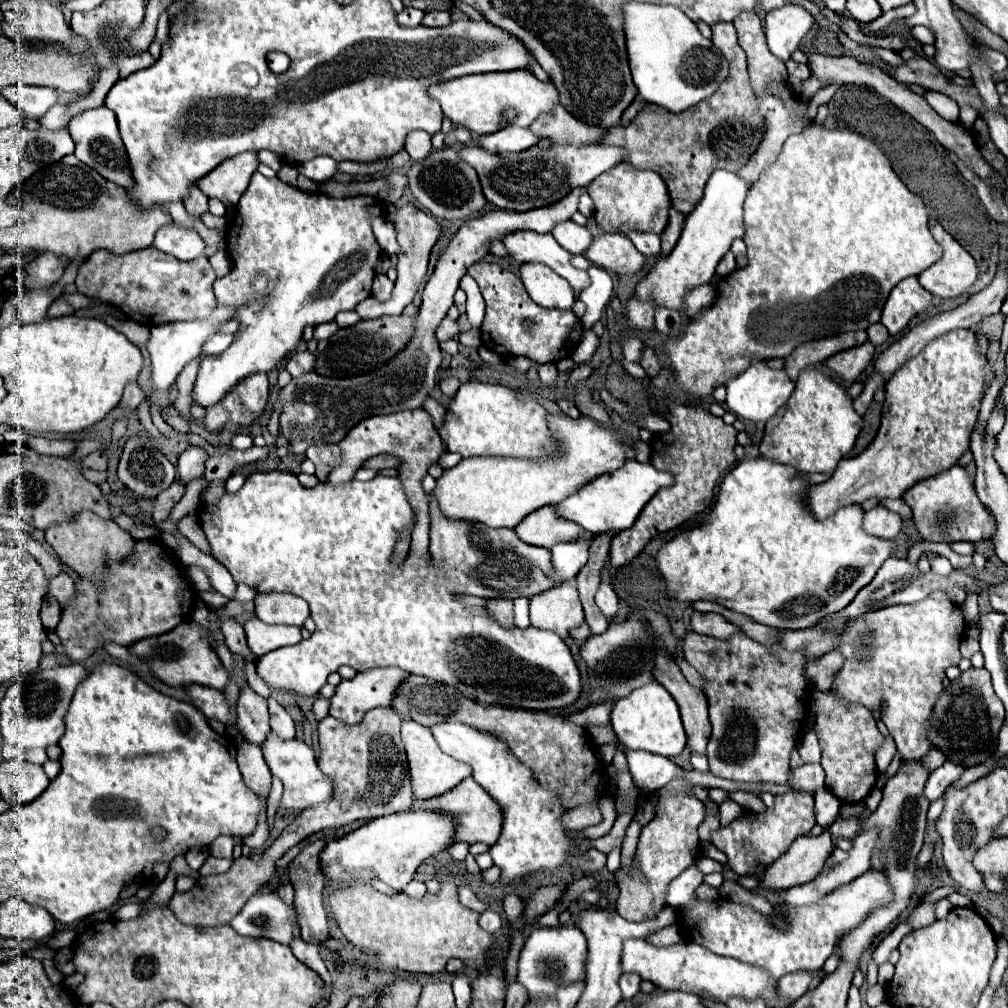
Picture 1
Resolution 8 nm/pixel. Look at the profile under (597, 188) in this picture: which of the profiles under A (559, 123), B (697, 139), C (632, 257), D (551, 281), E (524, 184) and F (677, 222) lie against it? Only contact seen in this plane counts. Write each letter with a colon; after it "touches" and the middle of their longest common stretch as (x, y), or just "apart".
A: apart
B: touches (655, 173)
C: touches (613, 232)
D: apart
E: touches (605, 171)
F: touches (667, 221)

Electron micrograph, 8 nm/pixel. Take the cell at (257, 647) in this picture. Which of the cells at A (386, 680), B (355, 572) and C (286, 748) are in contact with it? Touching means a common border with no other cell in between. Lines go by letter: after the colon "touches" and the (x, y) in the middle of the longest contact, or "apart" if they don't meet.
A: apart
B: touches (279, 648)
C: apart

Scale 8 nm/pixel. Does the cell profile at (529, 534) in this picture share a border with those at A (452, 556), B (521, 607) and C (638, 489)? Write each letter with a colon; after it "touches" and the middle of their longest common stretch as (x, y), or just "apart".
A: touches (528, 543)
B: apart
C: touches (567, 519)

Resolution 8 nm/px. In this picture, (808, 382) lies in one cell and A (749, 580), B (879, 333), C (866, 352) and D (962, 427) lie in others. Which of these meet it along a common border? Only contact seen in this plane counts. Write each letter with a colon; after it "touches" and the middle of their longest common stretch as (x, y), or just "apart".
A: touches (780, 463)
B: apart
C: touches (840, 381)
D: touches (837, 464)

